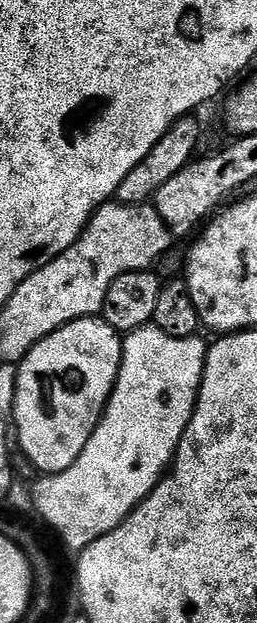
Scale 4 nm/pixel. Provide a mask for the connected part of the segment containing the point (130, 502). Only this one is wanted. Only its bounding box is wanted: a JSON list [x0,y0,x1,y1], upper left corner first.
[33,323,209,551]

